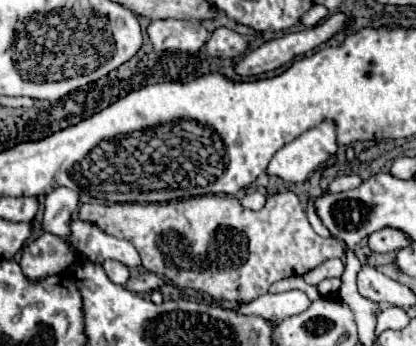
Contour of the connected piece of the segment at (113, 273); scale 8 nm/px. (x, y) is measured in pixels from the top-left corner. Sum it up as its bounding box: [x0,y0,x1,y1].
[102,260,130,284]

